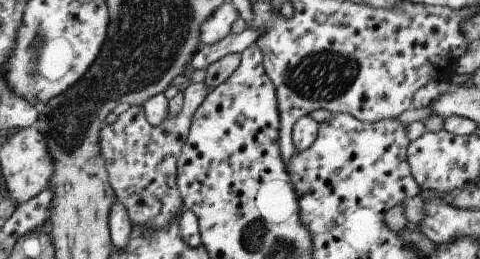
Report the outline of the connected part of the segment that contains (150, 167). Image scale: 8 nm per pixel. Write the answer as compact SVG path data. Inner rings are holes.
M202 81L191 82L182 93L179 113L174 117L167 116L157 126L149 125L142 106L131 106L120 109L113 123L99 129L97 147L105 162L109 185L133 225L147 231L161 231L182 209L175 183L177 155L187 139L191 115L209 92L209 87Z

